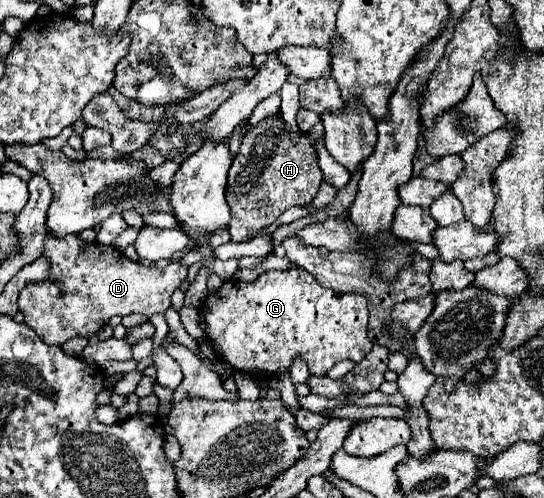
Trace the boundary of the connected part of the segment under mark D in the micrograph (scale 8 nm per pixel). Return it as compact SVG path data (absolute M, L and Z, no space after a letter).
M47 235L43 255L51 261L51 277L43 283L31 283L21 291L19 311L25 315L25 323L49 345L63 345L71 337L89 339L97 335L97 331L115 315L125 317L131 313L143 313L151 317L153 313L165 313L169 309L173 291L181 287L181 283L187 279L187 273L189 273L189 267L179 261L171 261L163 269L147 267L147 265L127 259L115 247L101 245L97 241L85 243L77 235L67 235L63 239L55 239Z

